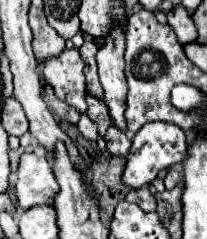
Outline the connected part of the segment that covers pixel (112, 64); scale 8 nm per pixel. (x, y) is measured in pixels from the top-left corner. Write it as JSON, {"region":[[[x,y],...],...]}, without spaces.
{"region":[[[116,28],[104,42],[104,46],[98,50],[98,76],[104,88],[104,102],[110,108],[112,122],[118,126],[118,130],[126,132],[126,94],[128,94],[128,82],[124,74],[124,34],[120,28]]]}

